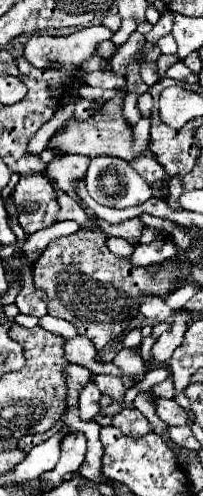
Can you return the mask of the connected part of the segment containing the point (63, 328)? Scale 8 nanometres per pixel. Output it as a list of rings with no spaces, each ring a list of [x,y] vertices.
[[[49,314],[43,316],[43,318],[39,318],[39,324],[41,324],[45,330],[49,330],[49,332],[53,332],[53,334],[61,334],[61,336],[65,336],[65,338],[69,338],[69,340],[79,334],[73,324],[65,322],[65,320],[59,320],[59,318],[53,318],[53,316],[49,316]]]

